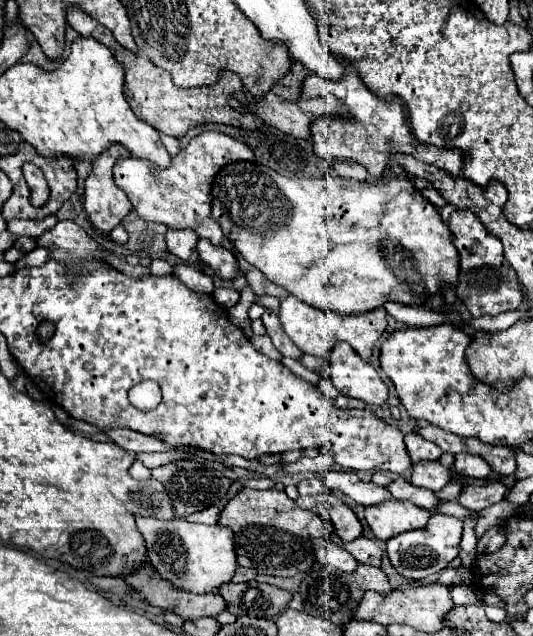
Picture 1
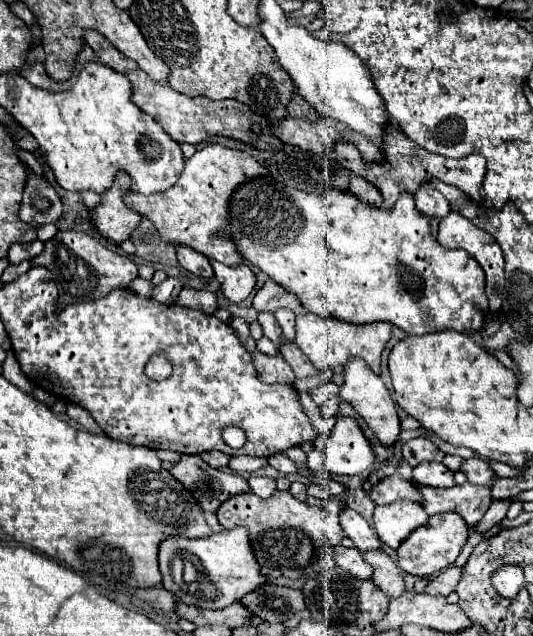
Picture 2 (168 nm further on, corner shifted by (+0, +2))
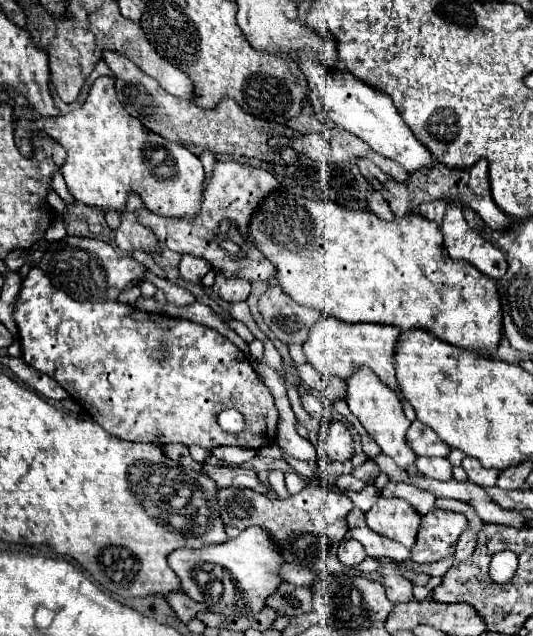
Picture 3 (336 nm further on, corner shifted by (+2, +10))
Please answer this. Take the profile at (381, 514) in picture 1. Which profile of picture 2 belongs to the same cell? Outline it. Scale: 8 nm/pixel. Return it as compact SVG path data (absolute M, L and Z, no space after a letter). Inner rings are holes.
M396 501L384 507L378 505L372 519L378 537L390 549L398 549L400 541L404 541L416 527L428 521L428 513L424 513L422 505L416 501Z

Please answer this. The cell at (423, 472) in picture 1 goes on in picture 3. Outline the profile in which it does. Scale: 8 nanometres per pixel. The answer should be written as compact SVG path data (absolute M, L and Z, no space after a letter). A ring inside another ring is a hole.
M418 457L416 463L418 471L430 479L440 479L448 481L452 479L452 465L448 459L438 459L438 457Z

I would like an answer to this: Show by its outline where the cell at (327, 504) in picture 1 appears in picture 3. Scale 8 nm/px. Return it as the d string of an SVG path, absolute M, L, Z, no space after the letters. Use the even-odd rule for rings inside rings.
M352 509L348 515L348 525L350 525L350 535L364 545L368 557L392 559L394 563L402 563L410 559L410 549L406 549L404 545L398 545L396 541L390 541L388 537L374 533L366 525L366 517L362 511Z

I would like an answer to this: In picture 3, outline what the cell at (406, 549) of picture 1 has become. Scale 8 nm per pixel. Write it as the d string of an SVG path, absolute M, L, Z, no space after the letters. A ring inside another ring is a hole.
M434 509L422 517L416 545L412 547L412 559L416 563L436 563L452 555L456 541L462 531L468 527L468 521L460 513Z

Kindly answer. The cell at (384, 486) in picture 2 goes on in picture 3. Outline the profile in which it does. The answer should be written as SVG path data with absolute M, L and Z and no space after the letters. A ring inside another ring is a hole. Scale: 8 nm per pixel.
M388 483L380 495L386 497L386 499L398 497L398 499L408 501L408 503L416 509L416 513L422 515L422 517L424 517L426 513L434 511L434 501L436 501L436 497L430 495L430 493L426 493L426 491L416 489L416 487L412 487L412 485L406 485L406 483Z

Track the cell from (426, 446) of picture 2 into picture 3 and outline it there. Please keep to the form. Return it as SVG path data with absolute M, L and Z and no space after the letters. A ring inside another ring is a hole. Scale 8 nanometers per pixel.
M418 419L412 421L406 439L416 455L422 455L422 457L448 457L450 455L450 447L442 443L438 435Z

